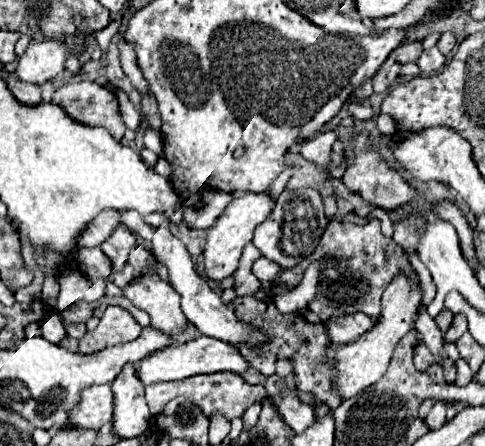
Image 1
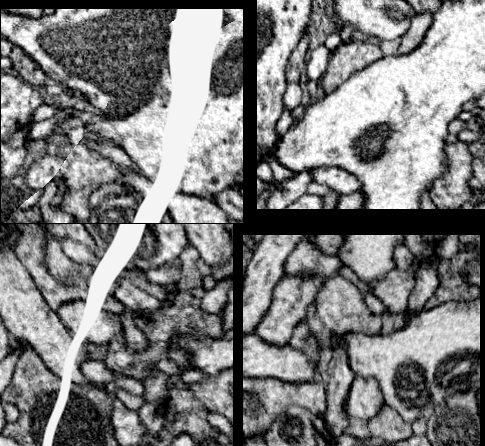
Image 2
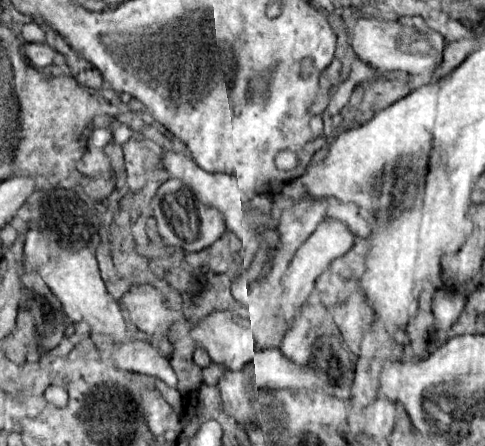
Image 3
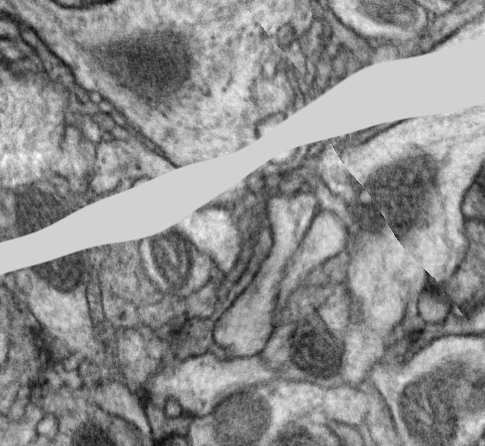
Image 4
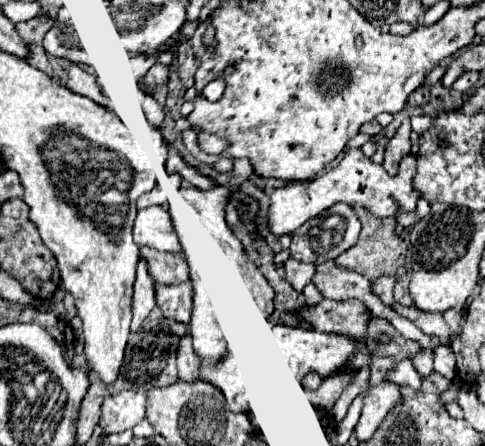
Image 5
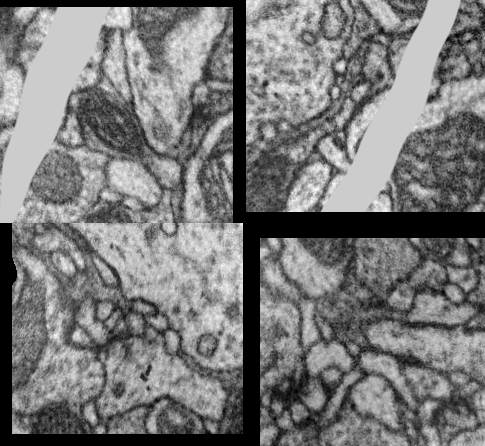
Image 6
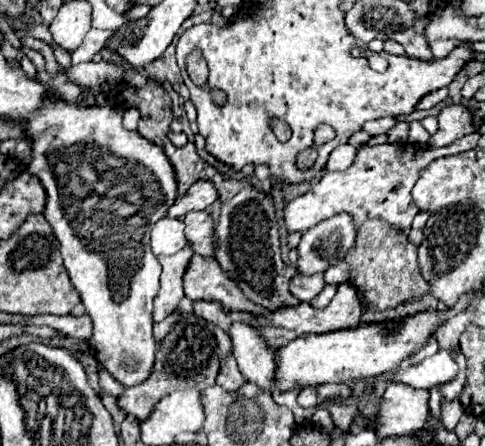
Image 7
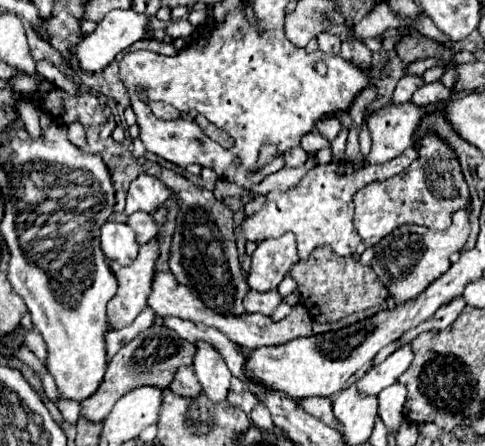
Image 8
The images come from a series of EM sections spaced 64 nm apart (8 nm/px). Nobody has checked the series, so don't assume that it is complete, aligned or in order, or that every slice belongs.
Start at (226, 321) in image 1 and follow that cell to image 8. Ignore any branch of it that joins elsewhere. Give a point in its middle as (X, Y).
(118, 243)

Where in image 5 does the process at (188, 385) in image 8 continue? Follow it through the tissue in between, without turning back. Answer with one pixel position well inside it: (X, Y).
(188, 363)

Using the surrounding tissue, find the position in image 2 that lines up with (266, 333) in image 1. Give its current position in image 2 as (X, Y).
(182, 333)

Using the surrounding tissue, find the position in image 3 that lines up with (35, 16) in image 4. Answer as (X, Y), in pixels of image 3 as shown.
(62, 22)

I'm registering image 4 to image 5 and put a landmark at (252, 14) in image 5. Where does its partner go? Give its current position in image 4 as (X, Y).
(254, 4)

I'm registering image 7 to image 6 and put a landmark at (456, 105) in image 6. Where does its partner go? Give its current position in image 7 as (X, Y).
(101, 132)

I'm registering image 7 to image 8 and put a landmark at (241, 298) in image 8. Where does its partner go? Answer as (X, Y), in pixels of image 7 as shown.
(285, 282)

